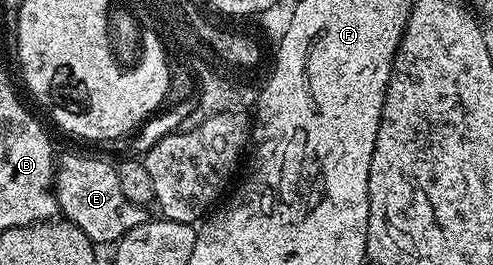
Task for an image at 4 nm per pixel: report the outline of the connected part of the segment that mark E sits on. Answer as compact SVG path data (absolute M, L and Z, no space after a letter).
M68 153L61 161L59 158L54 169L54 192L63 220L74 223L97 247L111 246L131 229L150 219L145 206L130 203L130 199L122 195L122 187L118 187L116 165L100 157Z

